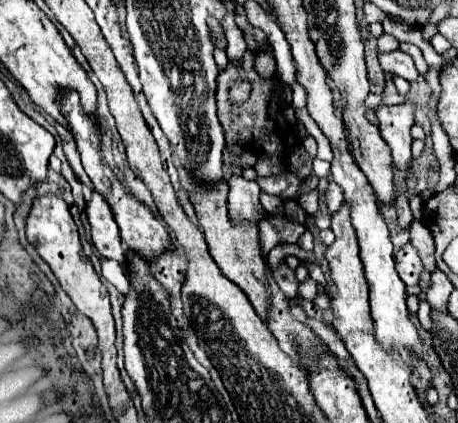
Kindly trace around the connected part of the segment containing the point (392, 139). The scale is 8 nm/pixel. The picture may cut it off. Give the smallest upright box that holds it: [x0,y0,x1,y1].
[365,93,415,169]

